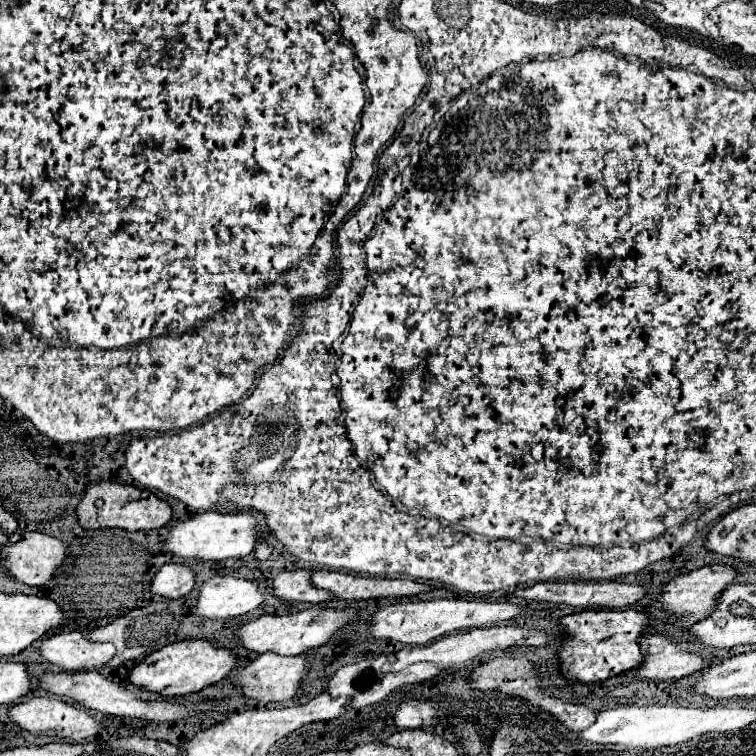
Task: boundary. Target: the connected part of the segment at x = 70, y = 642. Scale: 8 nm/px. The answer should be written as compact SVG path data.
M62 631L52 637L46 637L42 639L38 651L46 661L66 671L100 669L116 653L114 645L92 643L84 633L78 631Z

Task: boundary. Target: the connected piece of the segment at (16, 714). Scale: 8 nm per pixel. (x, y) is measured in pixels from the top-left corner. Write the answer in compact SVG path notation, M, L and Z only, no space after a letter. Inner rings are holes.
M32 697L32 699L26 699L22 703L12 705L8 709L8 715L10 715L12 723L18 725L24 731L30 731L34 735L66 737L66 739L72 739L76 743L94 737L98 733L98 729L104 727L104 723L92 719L90 713L84 707L80 707L76 703L64 703L64 701L56 699L56 697Z

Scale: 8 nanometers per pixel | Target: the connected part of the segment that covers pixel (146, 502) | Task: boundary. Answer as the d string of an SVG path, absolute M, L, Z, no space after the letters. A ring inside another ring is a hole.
M112 481L90 483L84 491L82 501L76 507L76 517L80 527L84 529L126 529L126 531L142 531L142 529L158 529L164 527L172 519L172 509L166 501L158 499L154 493L146 489L138 489L132 485L120 485Z

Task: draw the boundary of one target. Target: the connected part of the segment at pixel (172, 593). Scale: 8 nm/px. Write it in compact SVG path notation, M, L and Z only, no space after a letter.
M164 565L152 579L150 579L150 591L152 595L158 595L162 599L182 599L186 597L194 587L196 573L186 565Z

